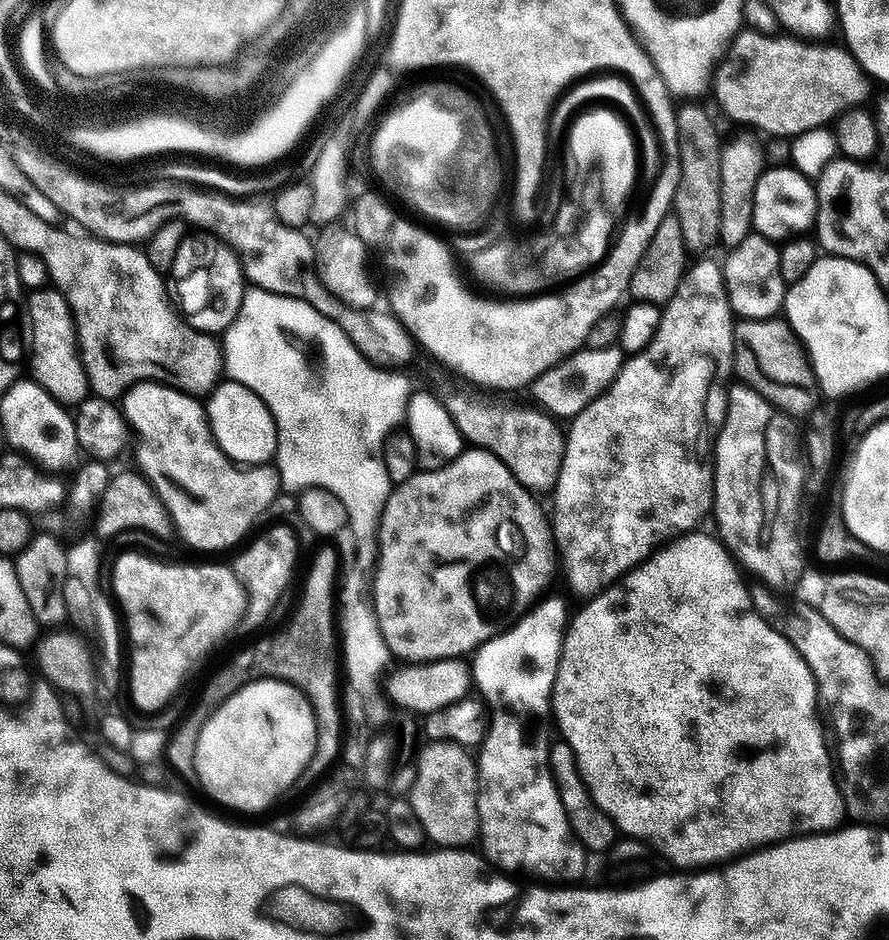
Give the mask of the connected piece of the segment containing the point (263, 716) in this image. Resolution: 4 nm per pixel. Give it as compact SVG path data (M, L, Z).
M261 678L215 708L196 739L196 780L214 799L240 812L268 808L306 770L316 749L310 702L284 680Z

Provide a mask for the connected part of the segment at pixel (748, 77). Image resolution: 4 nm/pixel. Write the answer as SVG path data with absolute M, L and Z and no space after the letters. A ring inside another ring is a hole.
M751 30L737 32L714 73L714 92L716 88L716 100L721 110L732 120L757 128L752 129L757 133L795 138L806 130L831 125L848 108L861 107L868 96L868 73L847 47L828 43L832 42L809 42L791 34L767 36Z

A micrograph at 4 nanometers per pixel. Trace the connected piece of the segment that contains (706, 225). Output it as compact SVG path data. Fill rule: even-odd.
M684 102L676 109L678 146L680 147L680 177L672 212L682 226L682 238L689 253L704 254L707 248L717 247L722 222L720 201L720 149L722 139L712 116L700 102Z

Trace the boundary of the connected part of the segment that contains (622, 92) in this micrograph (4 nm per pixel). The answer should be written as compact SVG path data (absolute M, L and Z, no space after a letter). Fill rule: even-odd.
M604 74L579 81L561 95L560 100L558 100L553 107L552 115L549 116L548 139L546 143L547 159L554 159L554 156L558 152L558 144L556 141L559 139L561 141L563 139L573 116L580 109L583 109L587 104L594 104L597 102L605 102L610 104L612 103L610 101L618 104L619 106L616 106L619 109L624 108L626 110L627 113L625 112L625 115L633 125L643 122L640 126L640 134L638 130L638 142L640 145L640 156L642 159L640 164L640 178L643 183L644 181L646 181L646 184L655 183L656 177L659 176L660 165L662 163L662 150L659 146L659 141L656 139L655 129L649 121L646 121L645 109L640 103L639 97L636 95L635 89L632 87L631 83L625 77L618 74Z

